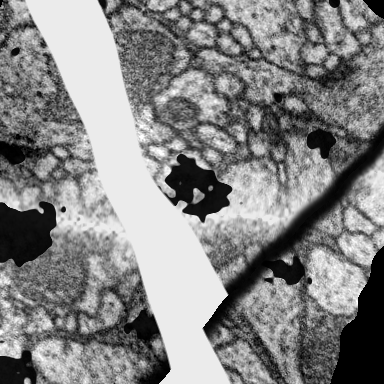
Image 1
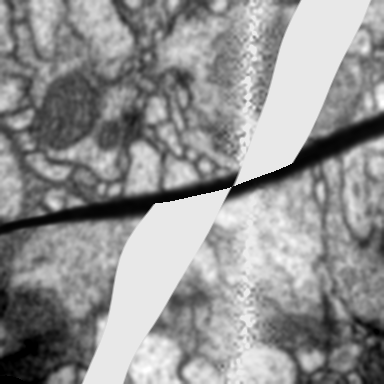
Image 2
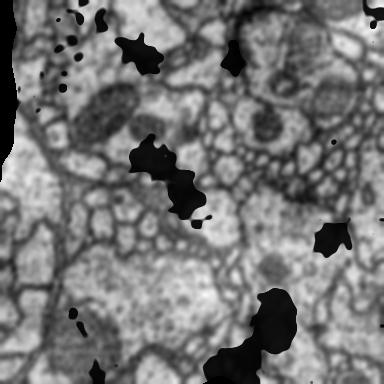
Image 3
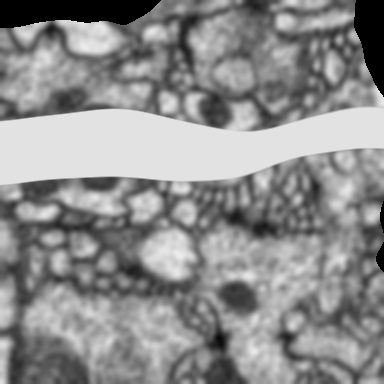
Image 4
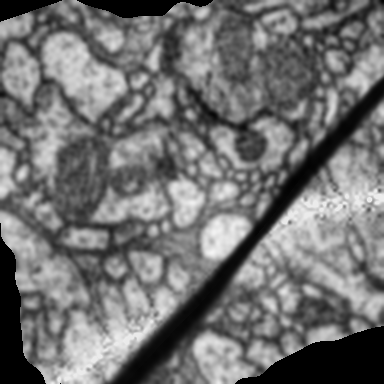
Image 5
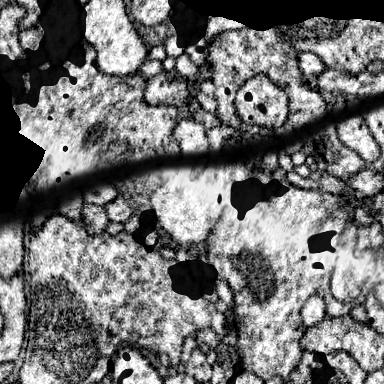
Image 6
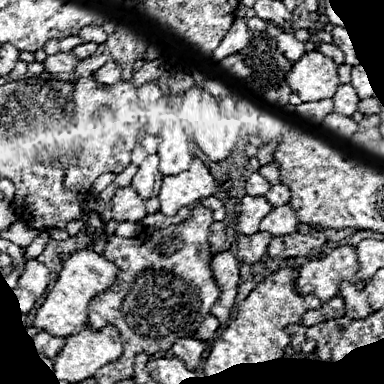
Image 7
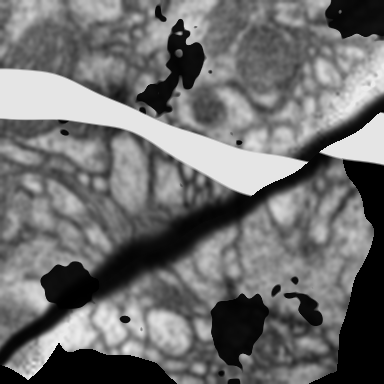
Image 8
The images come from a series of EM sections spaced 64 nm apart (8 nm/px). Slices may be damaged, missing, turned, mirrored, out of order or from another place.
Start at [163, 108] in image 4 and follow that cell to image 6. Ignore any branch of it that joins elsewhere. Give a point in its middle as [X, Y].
[192, 137]

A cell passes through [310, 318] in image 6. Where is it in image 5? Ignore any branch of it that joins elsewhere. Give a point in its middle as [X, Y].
[354, 241]

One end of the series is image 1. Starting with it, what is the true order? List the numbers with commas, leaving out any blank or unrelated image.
1, 7, 2, 8, 5, 3, 4, 6

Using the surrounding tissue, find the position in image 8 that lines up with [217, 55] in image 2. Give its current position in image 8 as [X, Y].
[208, 30]

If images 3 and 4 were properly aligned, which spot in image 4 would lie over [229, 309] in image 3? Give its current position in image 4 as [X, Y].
[197, 333]

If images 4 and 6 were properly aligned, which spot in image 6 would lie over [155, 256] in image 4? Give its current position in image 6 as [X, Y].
[176, 209]

